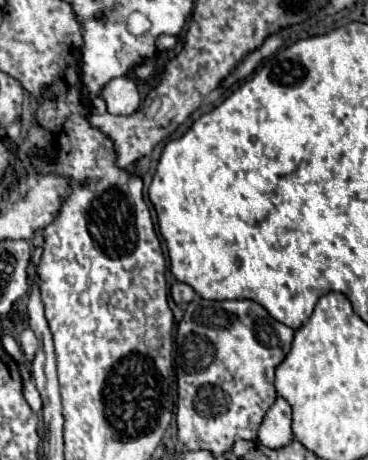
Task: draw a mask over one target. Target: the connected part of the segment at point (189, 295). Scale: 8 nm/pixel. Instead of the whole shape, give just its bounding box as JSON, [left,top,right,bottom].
[171,283,195,305]

